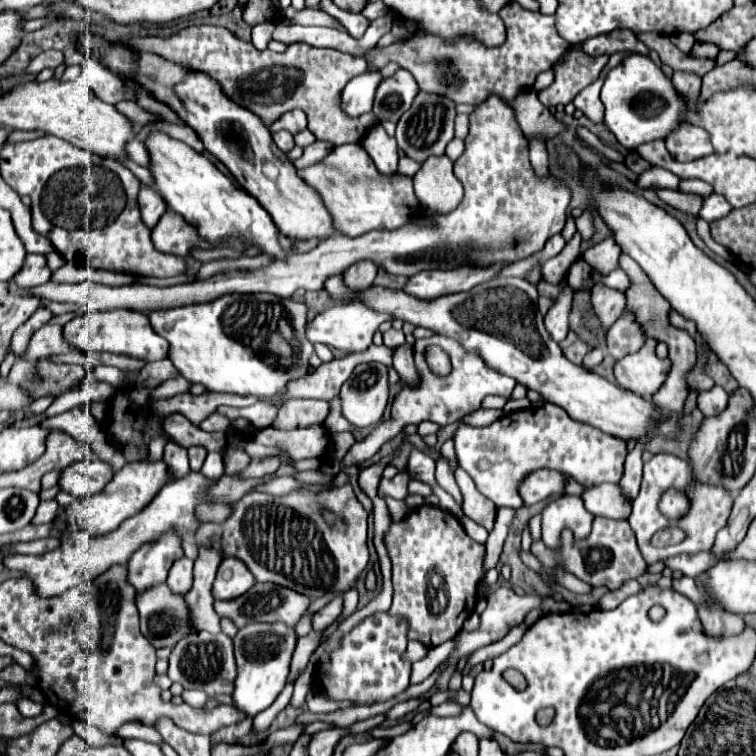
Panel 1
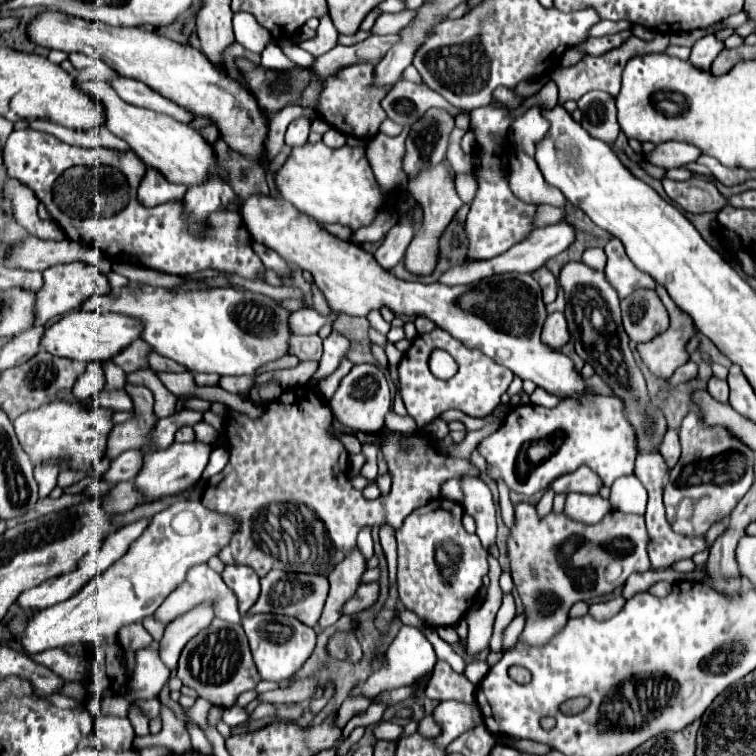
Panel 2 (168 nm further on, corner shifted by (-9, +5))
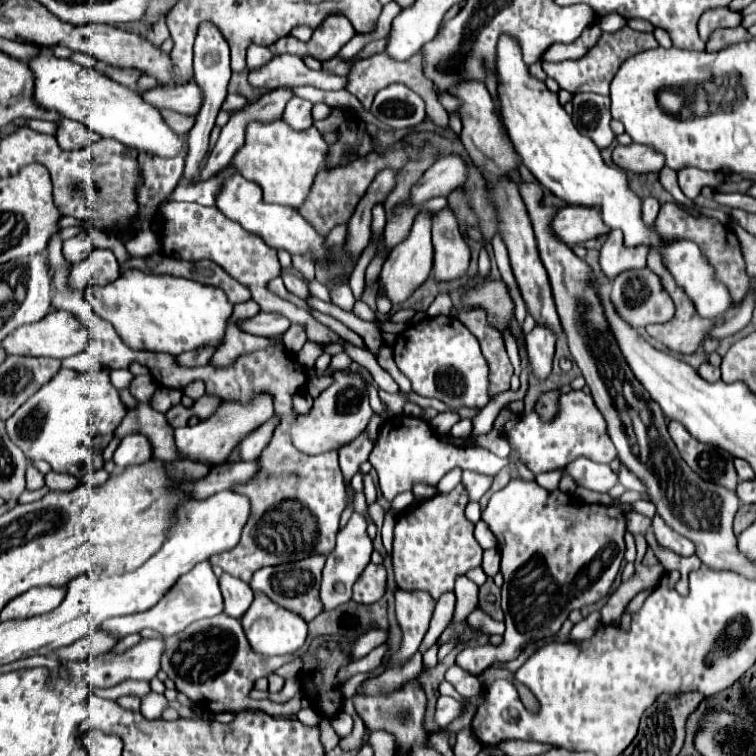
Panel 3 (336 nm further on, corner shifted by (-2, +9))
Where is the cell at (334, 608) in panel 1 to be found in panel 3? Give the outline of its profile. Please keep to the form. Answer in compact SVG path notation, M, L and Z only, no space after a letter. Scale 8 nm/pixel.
M371 564L361 572L361 578L353 584L353 600L361 604L373 604L385 594L387 570L383 564Z

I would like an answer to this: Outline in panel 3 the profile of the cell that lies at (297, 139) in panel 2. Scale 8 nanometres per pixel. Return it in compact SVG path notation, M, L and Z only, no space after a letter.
M291 98L283 112L283 120L287 120L287 124L291 124L291 128L295 130L305 130L313 124L311 108L313 108L311 102L301 100L301 98Z

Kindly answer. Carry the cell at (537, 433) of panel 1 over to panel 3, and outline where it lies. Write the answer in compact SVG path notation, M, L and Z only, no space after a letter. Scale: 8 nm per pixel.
M583 390L567 392L559 398L559 416L551 422L541 422L537 412L531 412L527 416L519 418L519 424L509 434L511 448L517 450L519 460L533 472L543 474L557 468L567 466L571 460L583 456L593 462L609 464L613 458L617 458L615 446L611 444L611 438L607 436L607 424L603 424L601 412L595 408L595 402L591 400L591 394L585 394Z

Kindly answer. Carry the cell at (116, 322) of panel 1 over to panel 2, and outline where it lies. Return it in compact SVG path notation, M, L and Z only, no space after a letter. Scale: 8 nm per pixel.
M74 310L72 314L58 320L54 326L46 328L42 346L46 352L54 356L82 360L82 362L102 362L102 360L112 360L118 352L122 352L134 340L138 340L142 330L144 330L142 320L128 314L114 314L114 312L102 314L102 312Z

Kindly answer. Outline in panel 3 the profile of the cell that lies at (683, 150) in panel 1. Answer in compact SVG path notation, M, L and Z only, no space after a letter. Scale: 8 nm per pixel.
M641 144L615 146L611 158L617 168L631 170L637 174L659 172L663 168L663 156L659 156L657 152L651 152L651 148L641 146Z

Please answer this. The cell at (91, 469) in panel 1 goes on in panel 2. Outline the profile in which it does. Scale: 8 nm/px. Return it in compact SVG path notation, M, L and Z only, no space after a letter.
M126 450L126 452L122 452L118 458L114 458L110 462L110 468L100 478L110 482L110 484L132 480L138 474L138 468L142 468L142 456L144 456L142 450Z

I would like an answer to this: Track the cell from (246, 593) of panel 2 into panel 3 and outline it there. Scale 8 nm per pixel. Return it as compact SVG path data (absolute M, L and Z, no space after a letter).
M223 574L219 578L219 586L223 594L223 606L225 606L223 612L231 618L241 618L253 602L253 590L249 588L249 584L245 584L243 580L231 574Z

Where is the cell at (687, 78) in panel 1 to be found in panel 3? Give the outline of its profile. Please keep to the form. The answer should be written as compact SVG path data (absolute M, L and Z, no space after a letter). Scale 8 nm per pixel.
M711 8L703 12L703 16L699 18L699 36L707 40L707 36L711 34L711 28L719 28L719 26L735 28L741 24L741 20L743 20L743 14L731 8Z

